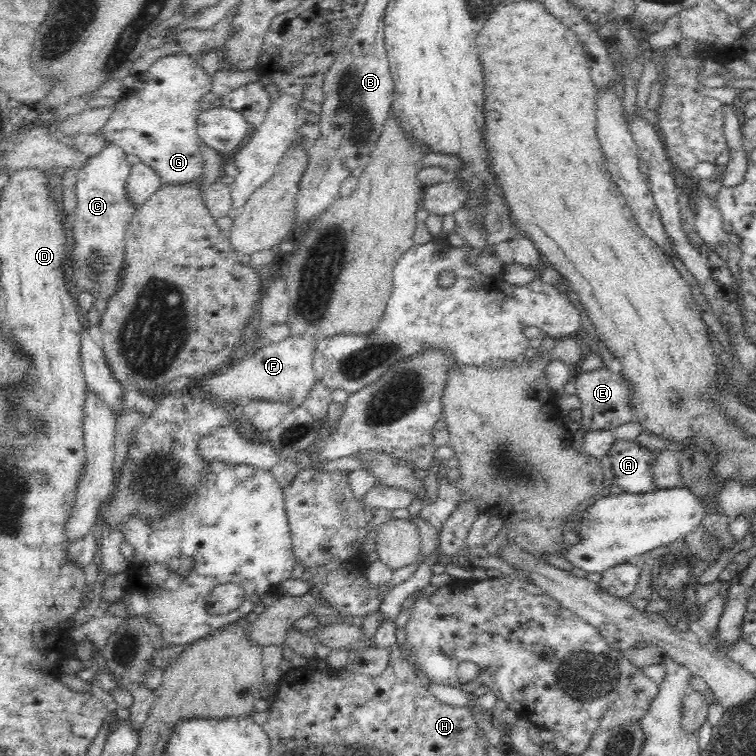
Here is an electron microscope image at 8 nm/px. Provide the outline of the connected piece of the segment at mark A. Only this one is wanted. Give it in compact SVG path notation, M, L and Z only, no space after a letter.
M618 439L601 459L605 480L622 487L627 494L647 494L657 490L653 464L657 450L650 450L636 439Z

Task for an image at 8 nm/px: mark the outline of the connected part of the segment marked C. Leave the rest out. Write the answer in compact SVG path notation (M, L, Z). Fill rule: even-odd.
M105 141L105 145L88 160L88 164L76 172L76 212L73 214L73 234L75 238L74 255L74 276L77 282L78 292L89 288L94 294L100 292L101 296L106 299L116 290L118 274L124 262L123 250L125 241L125 232L128 223L132 220L136 208L127 200L125 195L125 184L131 171L132 164L126 159L127 152L116 145L114 142Z

